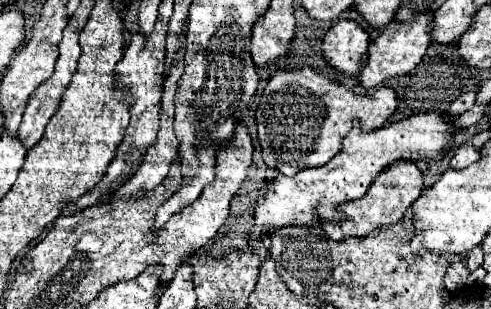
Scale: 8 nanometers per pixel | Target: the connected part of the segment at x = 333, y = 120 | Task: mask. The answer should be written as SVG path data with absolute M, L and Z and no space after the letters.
M310 68L278 70L266 84L258 108L256 128L262 148L262 160L268 168L290 164L298 170L324 166L342 148L342 138L358 122L362 130L370 132L382 128L396 110L396 92L378 88L372 96L356 96L342 84L324 78Z

